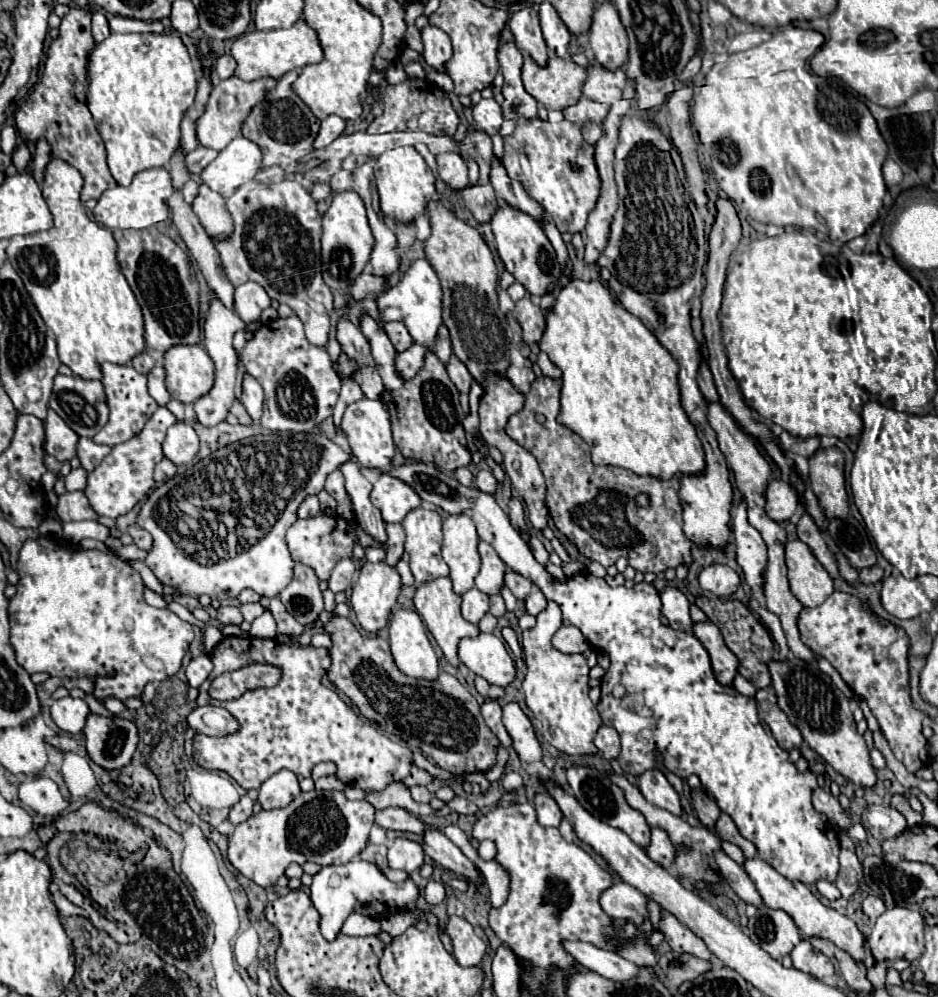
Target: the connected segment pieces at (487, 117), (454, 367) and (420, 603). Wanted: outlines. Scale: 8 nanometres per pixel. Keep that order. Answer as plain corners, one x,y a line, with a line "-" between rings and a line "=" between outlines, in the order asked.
493,97
491,99
481,99
477,105
473,105
473,119
475,119
477,127
481,131
485,131
489,137
499,135
503,115
501,115
499,103
=
451,355
449,363
447,363
447,373
449,373
451,381
455,383
455,387
459,389
459,393
469,393
469,387
473,383
473,377
467,371
467,367
457,359
457,355
=
439,577
435,581
429,581
429,583
423,583
417,587
417,593
413,597
415,601
415,609
417,613
425,619
425,625
429,629
429,633
435,637
437,645
441,647
445,659
453,665
453,667
461,667
461,661
457,657
457,645
463,637
477,637
479,635
479,629
477,625
471,625
469,621
465,621
461,617
461,597
457,593
453,593
451,589
451,579
449,577

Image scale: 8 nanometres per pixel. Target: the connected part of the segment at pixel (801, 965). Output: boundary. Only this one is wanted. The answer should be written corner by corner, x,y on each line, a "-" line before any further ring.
801,941
793,951
791,951
791,959
793,959
793,967
813,975
815,979
825,979
825,977
833,977
833,965
831,961
817,951
809,941

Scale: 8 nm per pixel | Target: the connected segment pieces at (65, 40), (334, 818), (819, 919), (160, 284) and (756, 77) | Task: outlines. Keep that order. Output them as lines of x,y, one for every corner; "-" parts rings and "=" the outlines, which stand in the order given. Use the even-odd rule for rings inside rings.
71,7
71,11
61,19
59,37
53,39
49,45
45,71
39,85
29,95
25,105
17,111
17,129
25,141
35,143
39,137
45,137
53,147
51,155
59,153
63,155
63,159
67,159
67,163
79,169
85,181
81,189
81,201
99,199
103,191
117,185
105,161
107,153
103,139
85,105
87,63
93,47
95,41
91,37
91,13
81,7
=
313,789
309,793
301,793
291,805
283,809
271,809
271,811
259,811
251,815
247,821
239,823
229,837
229,849
227,859
231,865
245,875
247,879
255,881
261,887
271,887
277,883
277,879
285,873
285,869
291,863
303,865
305,861
315,861
319,865
341,865
349,863
353,857
357,857
369,839
369,831
373,827
373,805
367,801
351,801
343,795
343,791
319,791
=
753,857
749,861
745,861
745,871
751,877
751,881
755,883
759,895
763,897
763,903
771,909
783,909
785,913
791,913
791,919
795,921
795,925
799,925
799,931
805,937
821,937
821,939
831,939
839,949
847,951
859,965
863,967
871,967
875,965
875,959
871,957
867,945
865,945
865,937
863,933
857,929
855,921
837,913
835,909
831,909
829,905
823,905
819,897
815,897
807,885
799,883
799,881
789,881
783,875
779,875
771,865
767,865
765,861
761,861
759,857
=
125,229
113,235
119,245
119,267
143,311
147,349
165,353
171,345
197,345
201,341
199,285
191,279
189,255
171,237
153,229
=
787,27
779,33
773,35
773,39
751,47
747,51
741,53
733,53
727,57
725,63
717,63
713,65
713,69
709,71
707,83
703,87
699,87
699,91
693,97
693,105
691,105
691,117
693,117
693,125
697,131
701,131
701,145
705,149
705,153
711,159
711,169
719,181
719,187
723,189
723,193
733,201
735,207
739,207
741,211
745,209
745,213
759,221
759,223
771,223
771,225
797,225
797,227
811,227
823,235
827,235
831,241
839,241
839,243
847,243
859,235
865,235
867,227
877,219
877,213
883,205
883,195
887,191
885,181
883,181
883,173
881,167
885,163
887,157
887,145
877,129
877,123
873,119
873,115
869,113
865,101
845,83
833,83
829,79
821,79
817,75
811,75
807,71
807,61
813,57
813,53
823,45
823,35
817,31
807,31
807,29
799,29
799,27

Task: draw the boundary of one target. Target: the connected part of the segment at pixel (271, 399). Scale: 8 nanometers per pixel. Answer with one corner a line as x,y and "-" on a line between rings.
291,315
287,319
275,319
271,323
261,325
253,337
247,341
247,345
241,351
241,359
245,365
245,373
255,377
263,391
265,391
265,401
263,401
263,415
259,419
259,425
271,431
297,431
297,433
309,433
315,427
321,425
323,419
331,417
331,411
339,399
341,391
341,379
337,373
333,373
333,363
331,357
325,349
319,349
311,345
303,333
303,323
297,315

